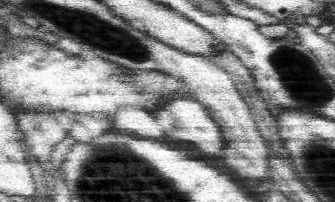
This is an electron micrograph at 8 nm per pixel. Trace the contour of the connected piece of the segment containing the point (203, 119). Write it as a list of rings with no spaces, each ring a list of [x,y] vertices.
[[[182,98],[178,104],[170,104],[166,112],[160,112],[158,120],[170,138],[190,142],[196,150],[202,150],[210,156],[220,156],[228,146],[221,125],[198,101]]]

